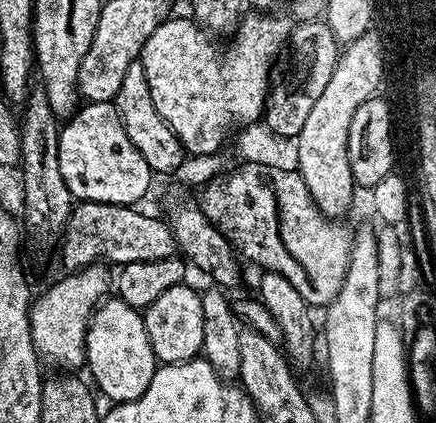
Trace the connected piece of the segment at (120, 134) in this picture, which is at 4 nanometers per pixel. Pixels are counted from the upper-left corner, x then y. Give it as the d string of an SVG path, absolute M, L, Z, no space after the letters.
M86 102L84 106L68 116L66 123L69 124L66 127L64 124L57 136L59 173L63 173L67 189L77 201L140 204L140 199L149 191L149 182L155 179L154 172L143 161L143 153L131 145L131 137L127 137L127 129L123 129L121 115L113 103Z

